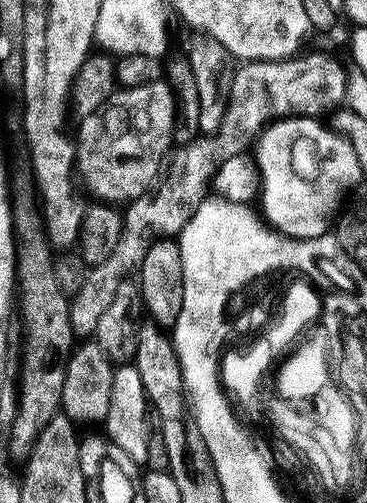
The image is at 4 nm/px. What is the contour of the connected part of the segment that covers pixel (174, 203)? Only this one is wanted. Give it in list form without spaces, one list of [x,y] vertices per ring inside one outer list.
[[[305,53],[280,60],[249,60],[238,65],[241,67],[234,72],[233,83],[229,86],[229,103],[225,102],[221,111],[220,128],[211,135],[196,137],[189,145],[178,145],[168,151],[163,165],[158,169],[156,182],[124,207],[119,244],[115,244],[115,252],[111,252],[111,256],[107,256],[103,264],[92,267],[88,271],[89,275],[86,273],[82,277],[80,286],[72,291],[69,298],[69,319],[73,333],[78,339],[89,340],[96,335],[103,312],[107,312],[107,307],[110,306],[111,300],[115,300],[121,283],[130,277],[129,273],[132,270],[133,273],[140,271],[143,256],[147,256],[147,248],[151,248],[151,244],[160,239],[180,235],[183,224],[187,224],[206,201],[205,193],[210,193],[217,170],[225,161],[231,160],[237,154],[245,154],[260,138],[262,130],[274,120],[290,115],[314,118],[321,115],[323,110],[344,103],[347,72],[341,68],[340,62],[329,54]]]

